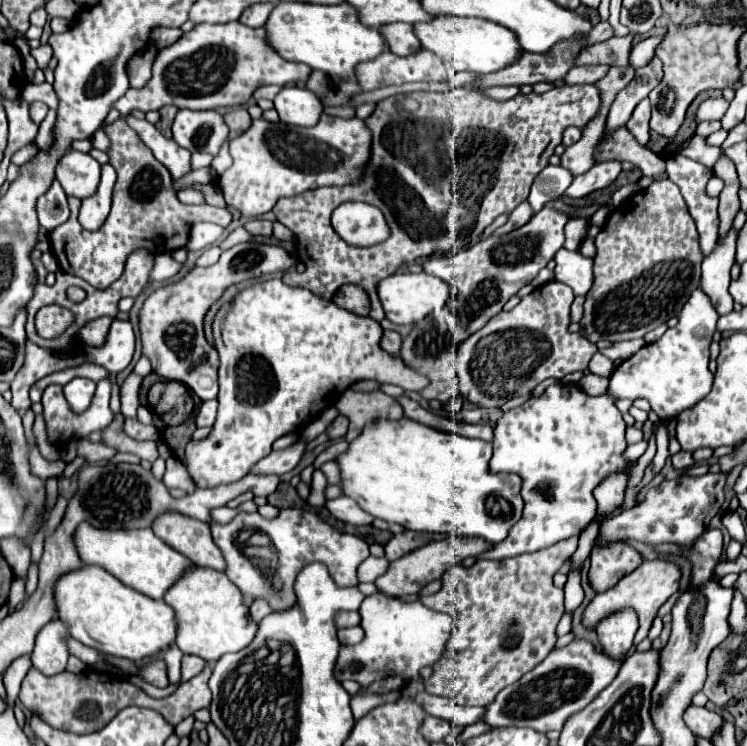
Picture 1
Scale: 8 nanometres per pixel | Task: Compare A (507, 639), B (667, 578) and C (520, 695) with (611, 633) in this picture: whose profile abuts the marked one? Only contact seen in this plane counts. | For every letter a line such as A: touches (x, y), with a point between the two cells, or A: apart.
A: apart
B: touches (622, 610)
C: touches (609, 656)

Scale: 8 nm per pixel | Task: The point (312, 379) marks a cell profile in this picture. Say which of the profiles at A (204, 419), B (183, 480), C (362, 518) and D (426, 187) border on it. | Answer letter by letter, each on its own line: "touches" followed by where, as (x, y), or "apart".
A: touches (216, 412)
B: touches (189, 475)
C: apart
D: touches (304, 288)

